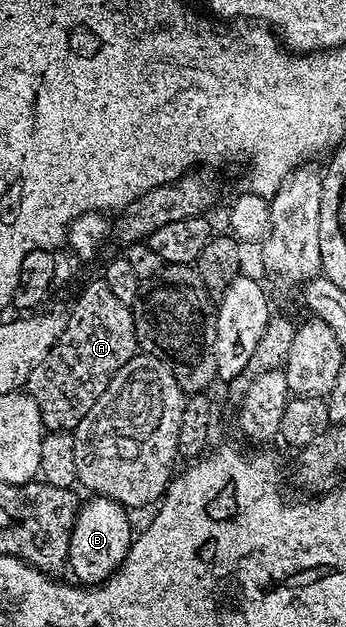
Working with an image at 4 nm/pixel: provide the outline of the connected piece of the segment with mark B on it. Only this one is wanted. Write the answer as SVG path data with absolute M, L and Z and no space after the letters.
M92 495L91 501L80 507L75 525L69 538L69 554L67 568L76 576L74 579L83 586L98 586L104 584L115 571L125 562L131 549L133 531L128 509L115 500L104 496Z

